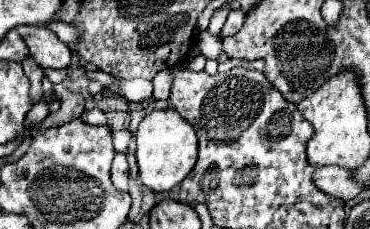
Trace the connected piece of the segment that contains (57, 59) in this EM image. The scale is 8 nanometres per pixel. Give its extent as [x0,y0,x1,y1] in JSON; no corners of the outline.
[16,26,70,68]

